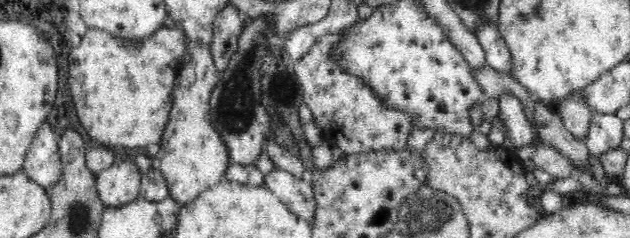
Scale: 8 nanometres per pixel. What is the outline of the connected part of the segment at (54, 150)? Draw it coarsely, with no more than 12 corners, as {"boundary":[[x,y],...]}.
{"boundary":[[36,131],[22,172],[43,188],[62,176],[56,132]]}

